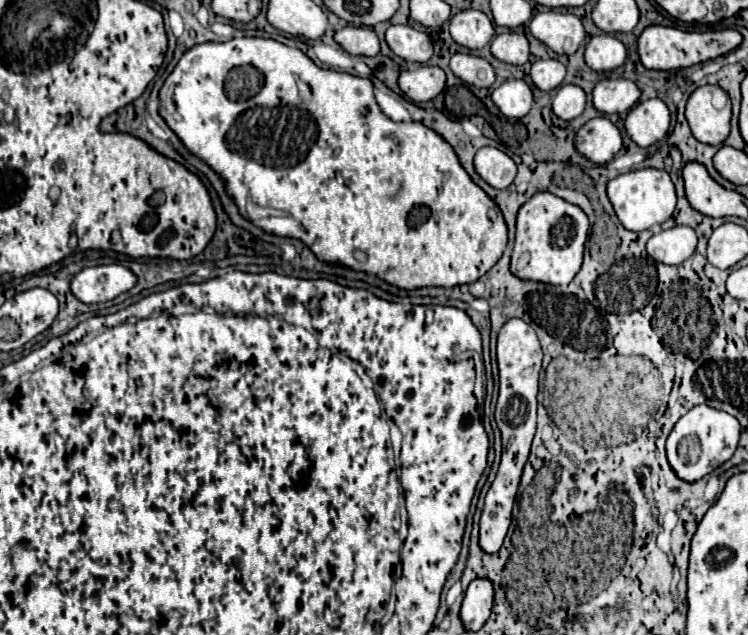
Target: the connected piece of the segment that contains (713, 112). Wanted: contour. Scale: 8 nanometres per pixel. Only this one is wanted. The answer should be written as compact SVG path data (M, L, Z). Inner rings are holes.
M719 86L697 88L685 106L685 118L691 134L709 146L721 146L729 136L731 100Z

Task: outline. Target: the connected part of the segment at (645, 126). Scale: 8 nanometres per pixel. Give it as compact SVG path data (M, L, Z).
M651 98L631 108L625 118L625 132L637 146L649 148L651 144L665 138L669 122L671 116L667 104L659 98Z

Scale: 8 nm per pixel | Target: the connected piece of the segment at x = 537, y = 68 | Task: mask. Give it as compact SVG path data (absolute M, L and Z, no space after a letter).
M545 58L545 60L537 60L531 66L531 80L543 92L555 90L563 82L563 78L565 78L565 66L559 60Z

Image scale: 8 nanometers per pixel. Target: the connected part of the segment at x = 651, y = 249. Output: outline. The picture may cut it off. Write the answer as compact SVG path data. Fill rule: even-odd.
M675 226L653 234L647 242L647 254L655 262L679 266L685 262L697 246L697 234L689 226Z

